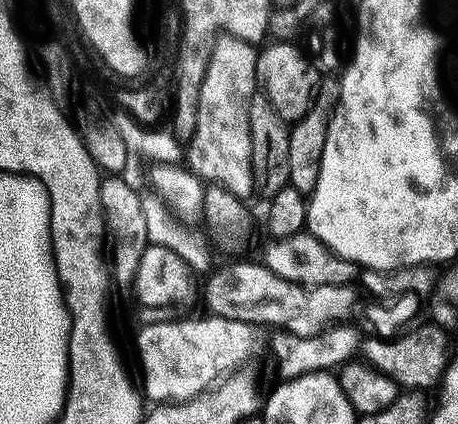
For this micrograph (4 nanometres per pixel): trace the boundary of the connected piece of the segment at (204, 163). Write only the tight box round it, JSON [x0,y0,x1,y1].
[185,33,259,201]

